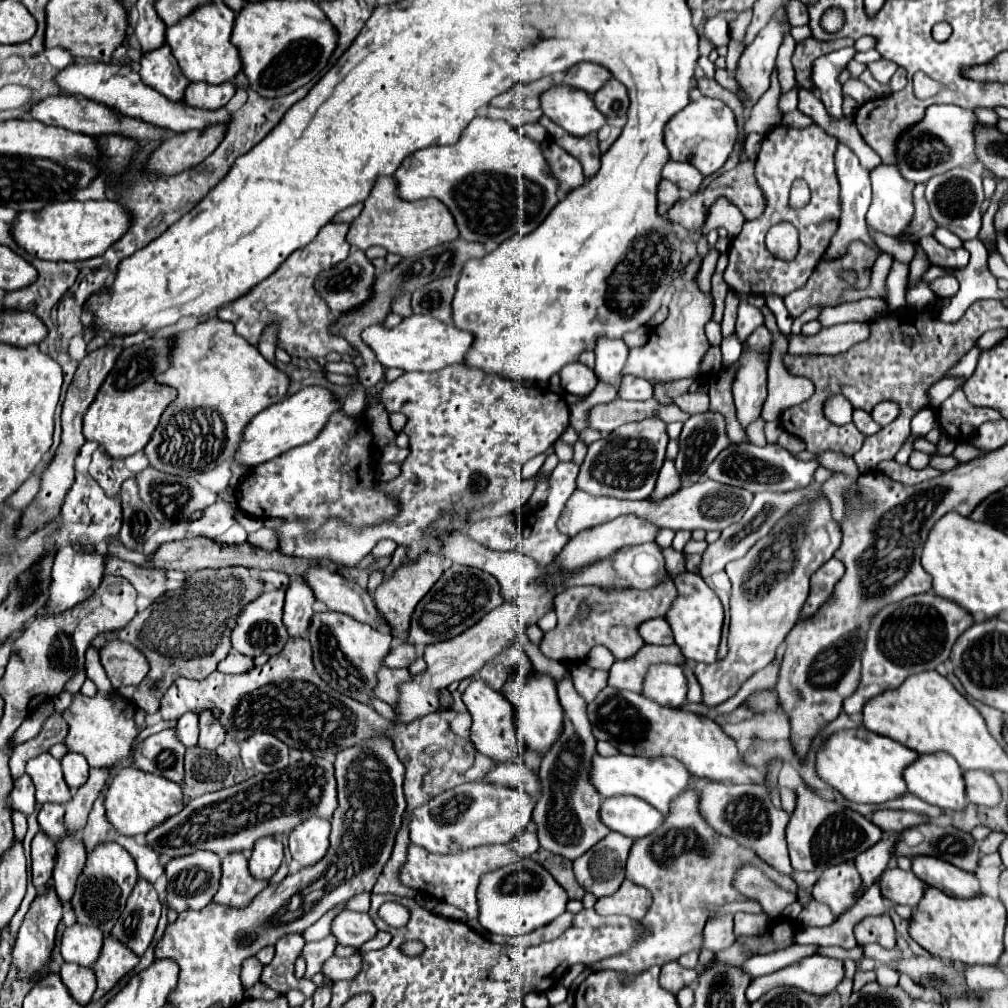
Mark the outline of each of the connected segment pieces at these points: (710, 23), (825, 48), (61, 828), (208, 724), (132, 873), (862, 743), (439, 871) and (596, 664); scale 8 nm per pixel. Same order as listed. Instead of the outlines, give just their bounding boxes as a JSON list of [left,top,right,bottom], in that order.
[[705,18,729,46],[793,38,853,86],[39,804,65,842],[197,710,225,750],[71,842,139,934],[815,726,919,804],[397,830,540,920],[585,646,615,670]]

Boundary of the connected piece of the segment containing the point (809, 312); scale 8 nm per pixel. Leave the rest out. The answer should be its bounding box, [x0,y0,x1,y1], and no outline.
[791,306,823,334]

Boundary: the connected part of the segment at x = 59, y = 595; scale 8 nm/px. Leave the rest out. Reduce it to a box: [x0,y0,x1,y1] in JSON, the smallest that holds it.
[43,546,105,616]

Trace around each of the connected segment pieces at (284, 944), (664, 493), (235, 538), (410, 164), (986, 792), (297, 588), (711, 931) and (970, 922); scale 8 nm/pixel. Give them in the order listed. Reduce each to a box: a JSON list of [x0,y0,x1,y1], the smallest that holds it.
[[259,934,315,998],[649,460,681,500],[209,524,247,544],[395,118,557,244],[963,772,1001,806],[283,578,315,638],[703,916,735,950],[909,886,1006,966]]

